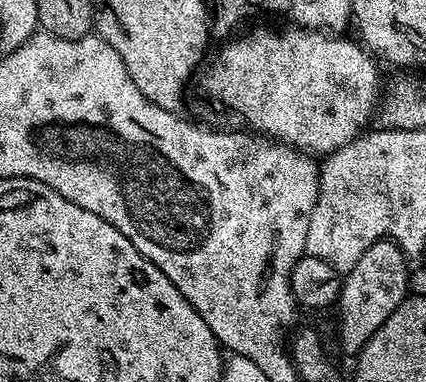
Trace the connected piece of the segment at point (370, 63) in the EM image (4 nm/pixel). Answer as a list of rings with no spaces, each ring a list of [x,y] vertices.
[[[258,25],[250,31],[250,35],[246,35],[243,39],[234,39],[231,43],[226,43],[214,56],[211,54],[205,60],[206,68],[201,68],[200,79],[202,75],[202,91],[210,99],[215,99],[222,107],[227,107],[234,115],[239,115],[243,119],[245,126],[251,132],[261,133],[271,139],[277,139],[280,143],[289,143],[291,147],[298,151],[304,151],[311,157],[325,157],[339,151],[341,147],[348,145],[359,135],[363,134],[371,126],[370,118],[375,118],[376,108],[380,103],[380,79],[378,83],[378,67],[375,56],[361,42],[355,41],[353,43],[350,39],[342,39],[346,37],[339,37],[334,33],[327,33],[324,31],[312,31],[308,27],[300,27],[297,25],[290,25],[290,33],[282,39],[276,39],[268,35],[268,25]]]

